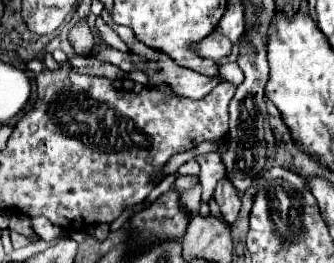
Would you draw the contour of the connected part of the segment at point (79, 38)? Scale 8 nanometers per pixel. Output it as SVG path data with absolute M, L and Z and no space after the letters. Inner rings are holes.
M80 21L76 23L72 29L70 29L70 41L76 49L76 53L88 53L90 47L94 45L94 39L92 39L92 33L90 33L90 27Z

